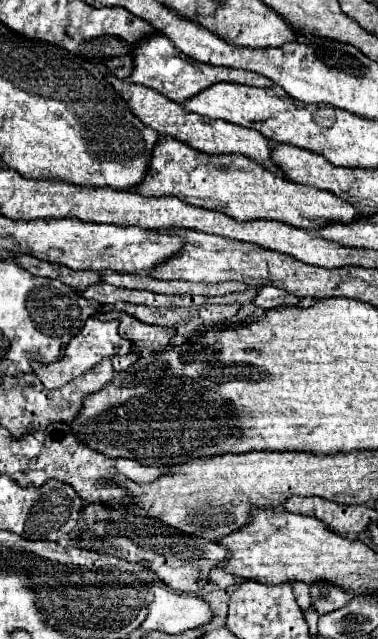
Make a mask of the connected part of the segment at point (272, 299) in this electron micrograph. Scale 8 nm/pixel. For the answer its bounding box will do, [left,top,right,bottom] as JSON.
[254,286,300,310]

